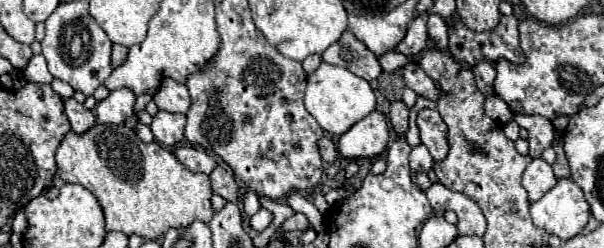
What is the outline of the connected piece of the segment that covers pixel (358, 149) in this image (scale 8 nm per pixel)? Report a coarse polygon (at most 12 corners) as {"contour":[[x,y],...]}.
{"contour":[[373,110],[339,138],[343,158],[385,150],[387,120]]}

